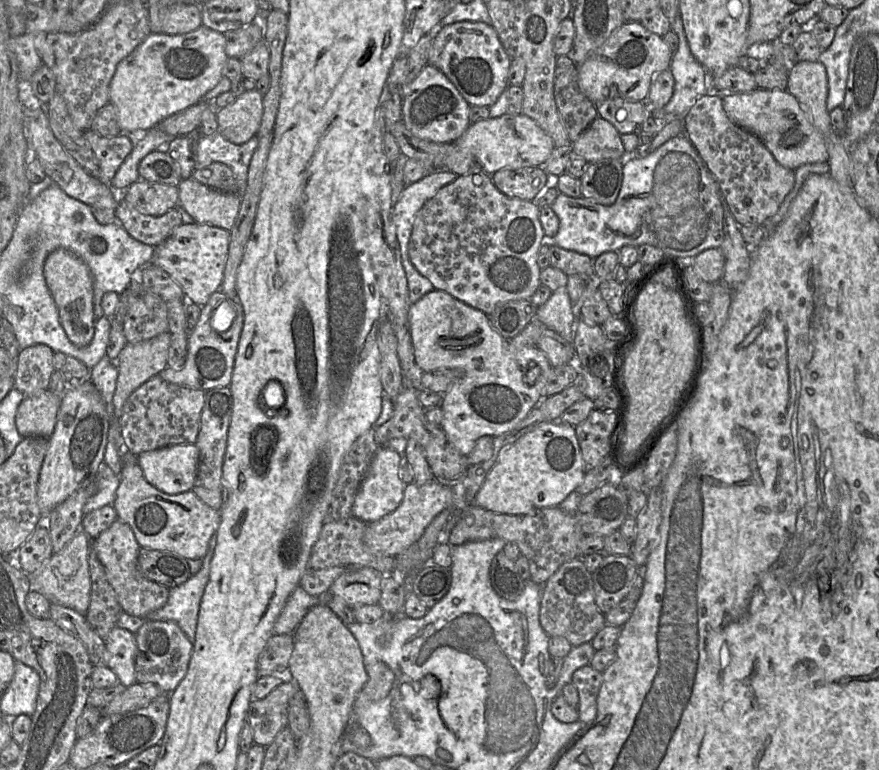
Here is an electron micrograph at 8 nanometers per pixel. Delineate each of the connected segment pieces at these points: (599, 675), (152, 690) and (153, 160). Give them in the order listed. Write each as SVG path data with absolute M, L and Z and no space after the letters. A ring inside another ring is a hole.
M586 665L573 672L572 681L579 696L578 720L591 723L597 714L597 697L603 681L603 672Z
M135 683L127 687L101 710L101 716L124 714L140 709L157 697L163 695L161 689L154 684Z
M165 148L147 154L138 165L141 180L178 186L182 180L178 163Z

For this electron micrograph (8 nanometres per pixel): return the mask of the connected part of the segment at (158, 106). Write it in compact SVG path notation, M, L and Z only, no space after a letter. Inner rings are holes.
M204 25L185 34L151 33L131 54L118 63L110 82L109 103L115 107L121 133L127 134L135 145L135 137L138 137L138 134L147 132L165 118L202 101L205 94L223 77L223 68L228 58L225 46L225 35Z

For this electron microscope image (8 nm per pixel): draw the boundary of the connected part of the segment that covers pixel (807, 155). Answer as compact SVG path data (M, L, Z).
M755 89L723 96L723 108L739 127L757 136L785 168L828 161L828 151L821 133L812 124L807 112L787 90Z

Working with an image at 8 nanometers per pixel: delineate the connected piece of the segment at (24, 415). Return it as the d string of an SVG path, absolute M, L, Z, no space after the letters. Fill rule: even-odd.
M46 390L38 396L26 397L18 407L16 413L16 427L23 438L49 438L54 432L62 396Z

